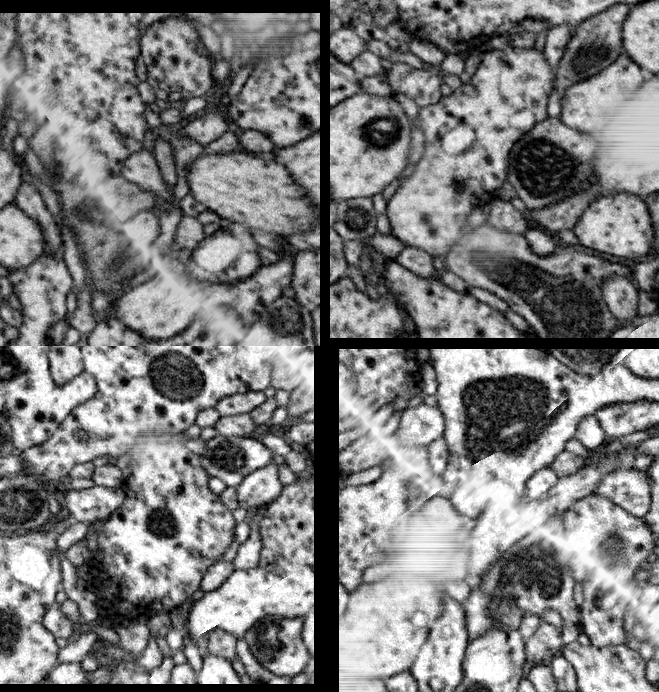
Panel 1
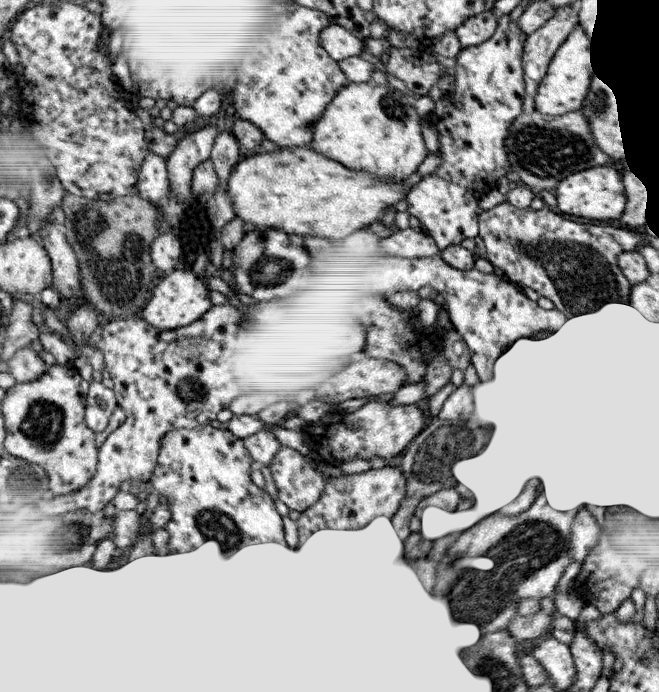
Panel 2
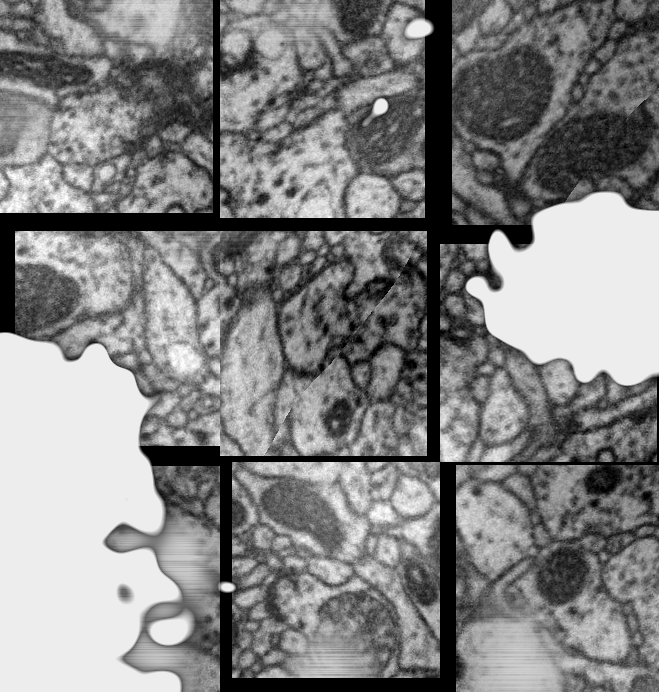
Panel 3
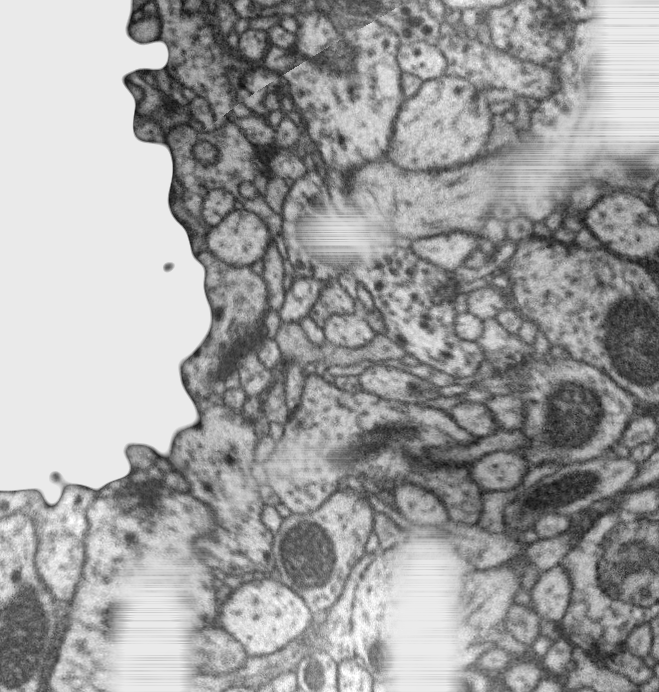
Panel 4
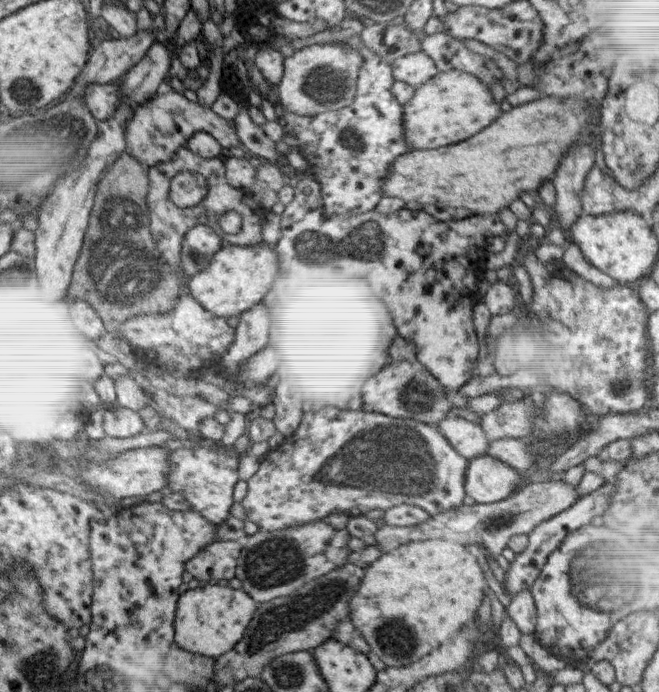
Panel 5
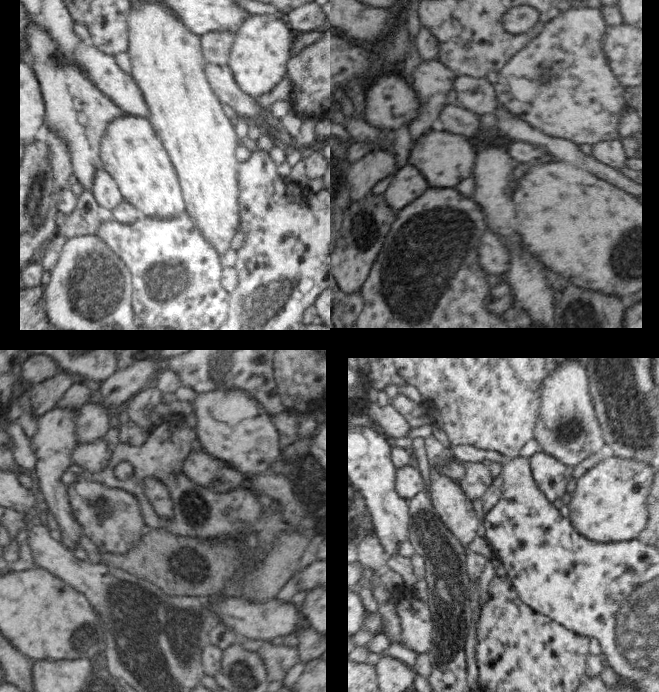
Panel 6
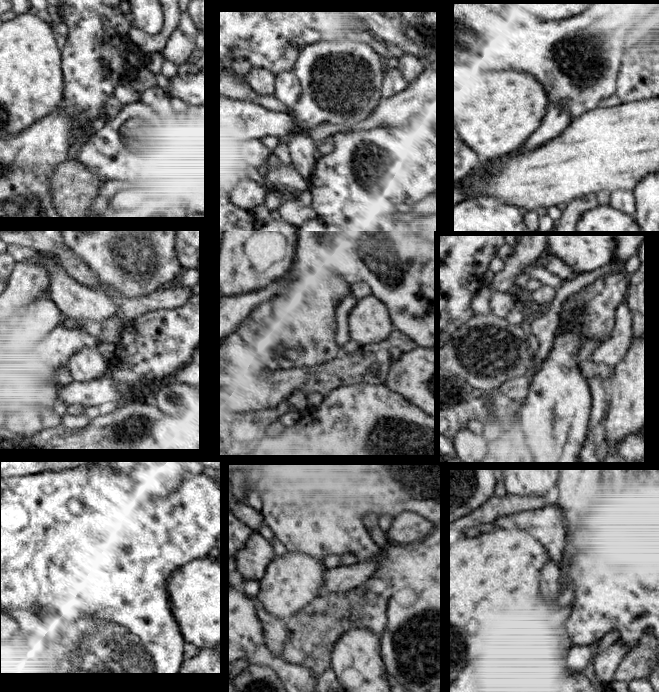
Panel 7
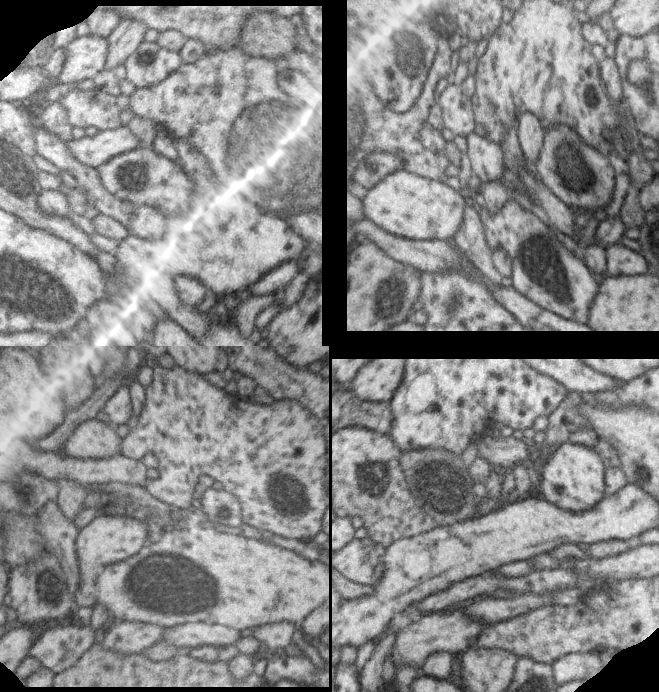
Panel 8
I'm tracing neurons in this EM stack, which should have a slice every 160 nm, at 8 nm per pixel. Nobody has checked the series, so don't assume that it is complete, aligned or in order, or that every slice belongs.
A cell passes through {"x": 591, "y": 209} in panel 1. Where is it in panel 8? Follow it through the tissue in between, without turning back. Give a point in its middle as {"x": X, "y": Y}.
{"x": 573, "y": 480}

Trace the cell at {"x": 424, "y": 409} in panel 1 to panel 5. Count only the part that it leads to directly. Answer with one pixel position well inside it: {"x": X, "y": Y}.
{"x": 468, "y": 438}

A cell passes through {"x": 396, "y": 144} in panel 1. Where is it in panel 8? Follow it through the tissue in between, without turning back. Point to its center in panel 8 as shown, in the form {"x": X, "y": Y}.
{"x": 639, "y": 314}

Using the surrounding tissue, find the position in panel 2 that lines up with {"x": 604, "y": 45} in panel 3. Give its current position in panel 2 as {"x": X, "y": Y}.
{"x": 506, "y": 286}

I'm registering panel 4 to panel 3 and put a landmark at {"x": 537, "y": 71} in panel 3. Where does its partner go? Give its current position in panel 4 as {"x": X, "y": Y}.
{"x": 537, "y": 380}

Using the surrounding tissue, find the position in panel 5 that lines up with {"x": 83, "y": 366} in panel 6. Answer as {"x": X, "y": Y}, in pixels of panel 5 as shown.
{"x": 289, "y": 116}

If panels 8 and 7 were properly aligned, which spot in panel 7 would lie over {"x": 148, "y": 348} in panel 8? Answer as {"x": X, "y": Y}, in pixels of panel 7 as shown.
{"x": 236, "y": 489}

